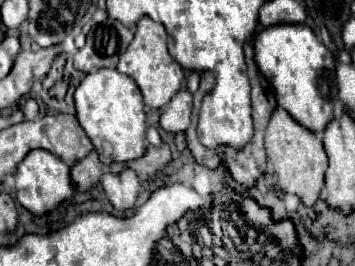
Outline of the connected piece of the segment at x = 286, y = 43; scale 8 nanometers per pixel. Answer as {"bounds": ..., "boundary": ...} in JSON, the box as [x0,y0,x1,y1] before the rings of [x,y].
{"bounds":[255,24,337,132],"boundary":[[[275,24],[263,28],[255,36],[255,62],[275,90],[277,104],[285,108],[299,124],[311,132],[323,132],[333,120],[333,104],[337,100],[335,58],[317,40],[307,24]]]}

